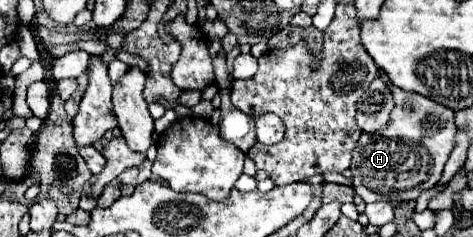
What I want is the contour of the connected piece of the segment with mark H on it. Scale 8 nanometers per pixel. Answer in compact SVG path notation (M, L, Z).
M379 71L379 77L387 83L395 107L391 111L387 127L381 129L381 133L363 133L359 137L359 145L353 151L351 163L353 187L365 203L411 201L417 199L421 191L431 189L439 183L449 153L455 147L455 113L419 93L409 93L397 85L389 85L385 71Z

